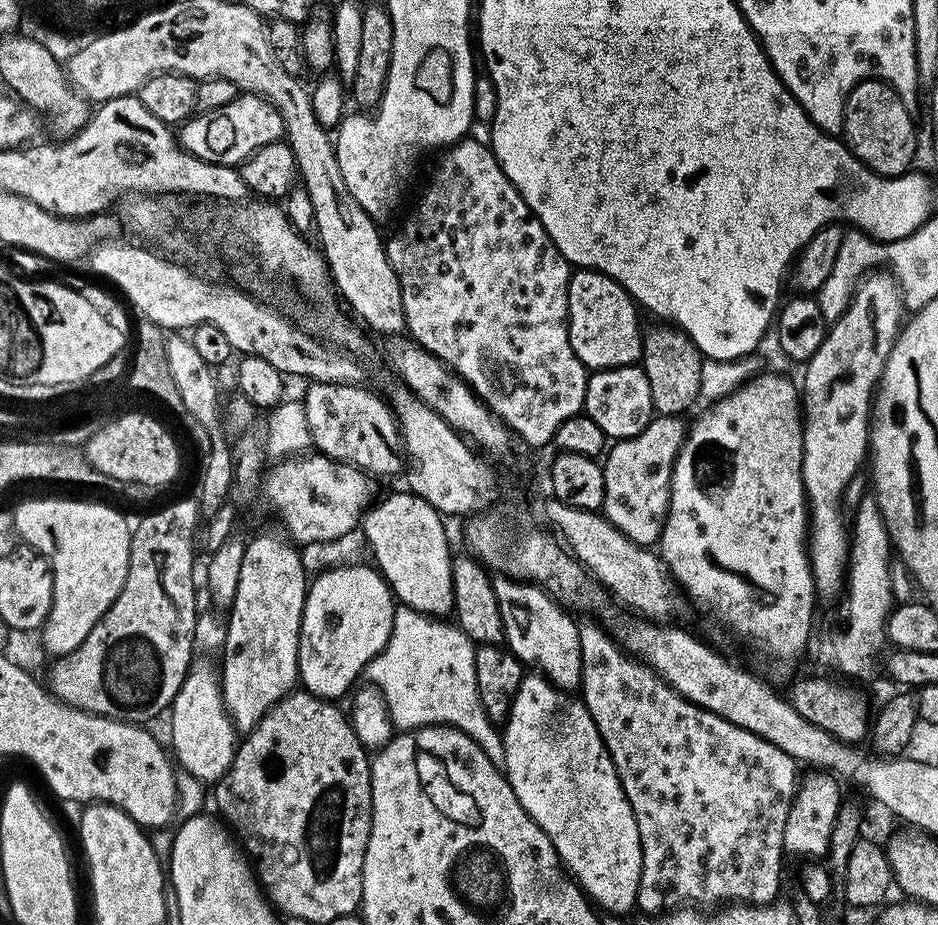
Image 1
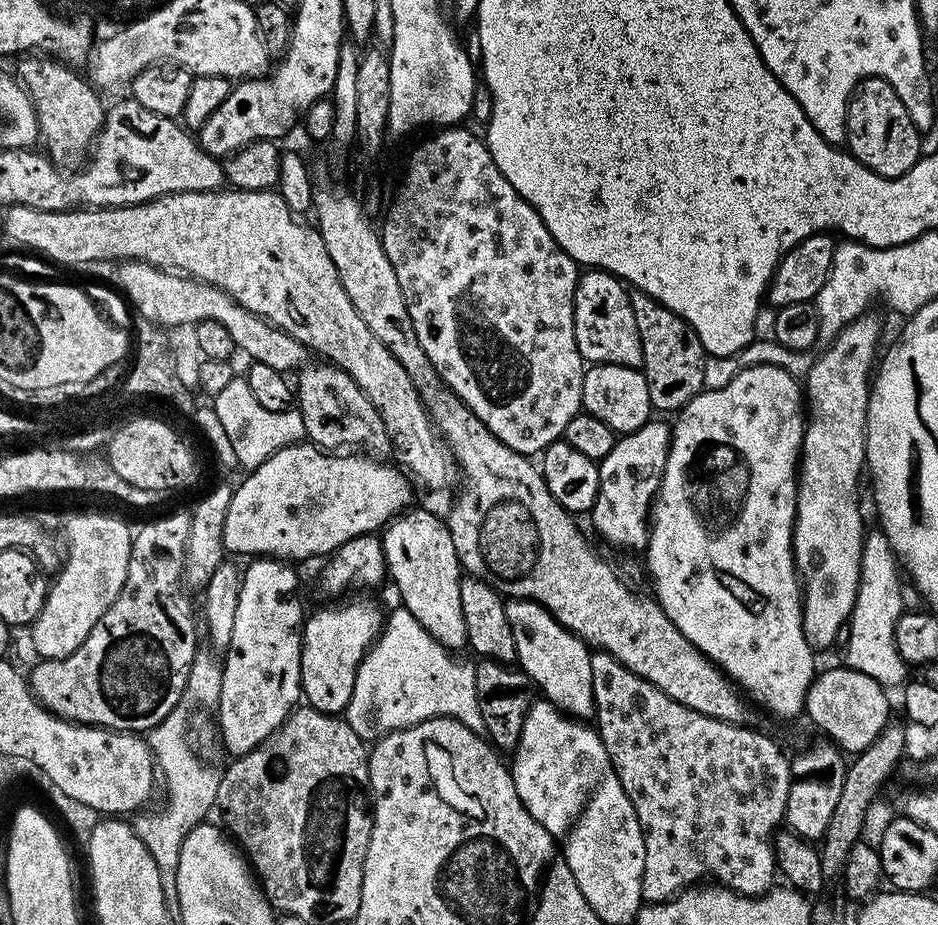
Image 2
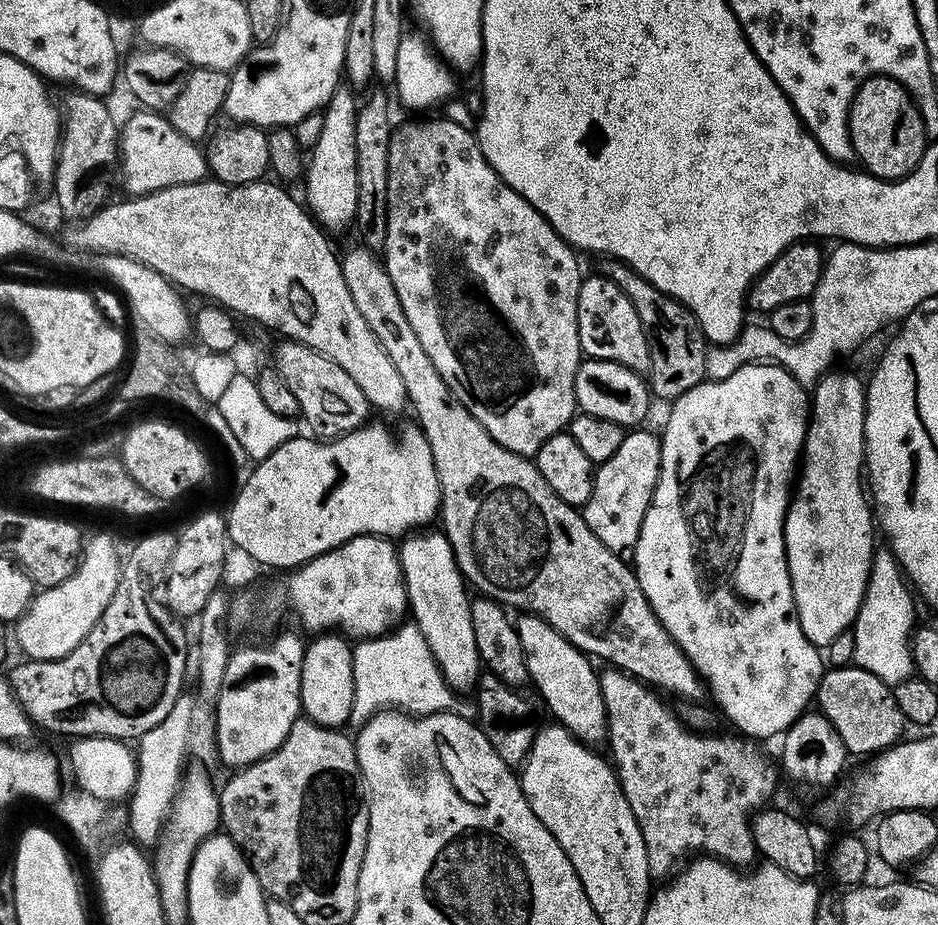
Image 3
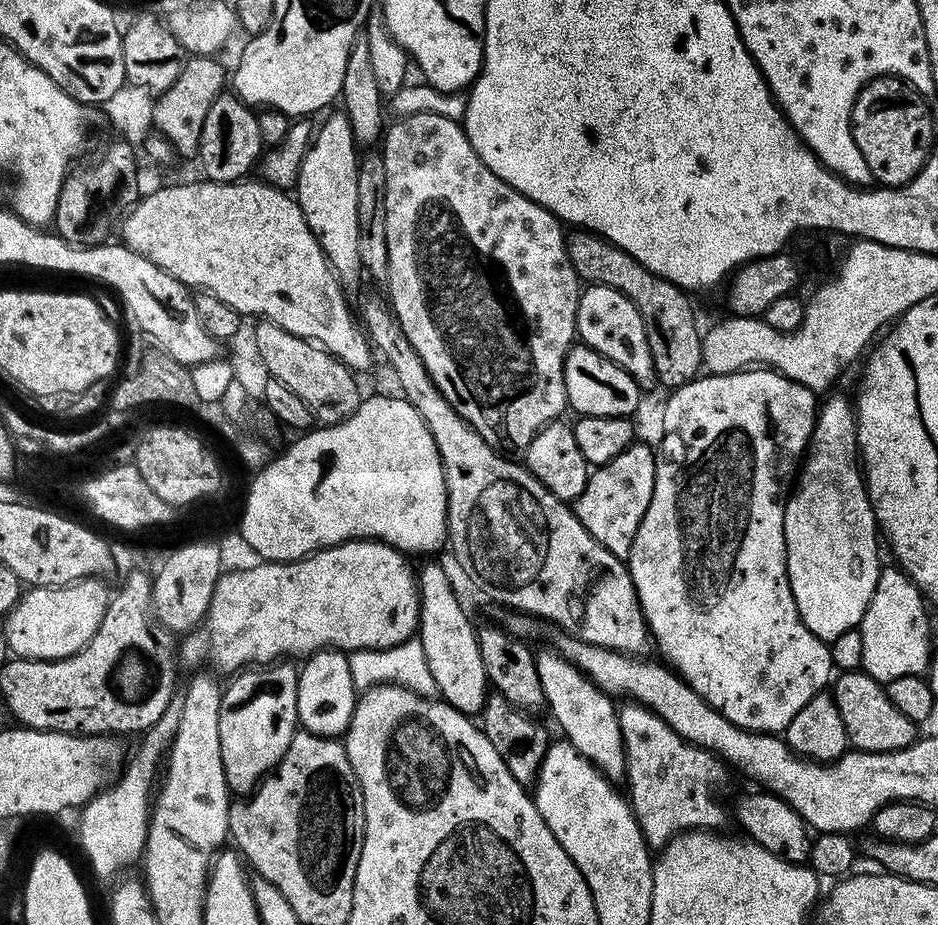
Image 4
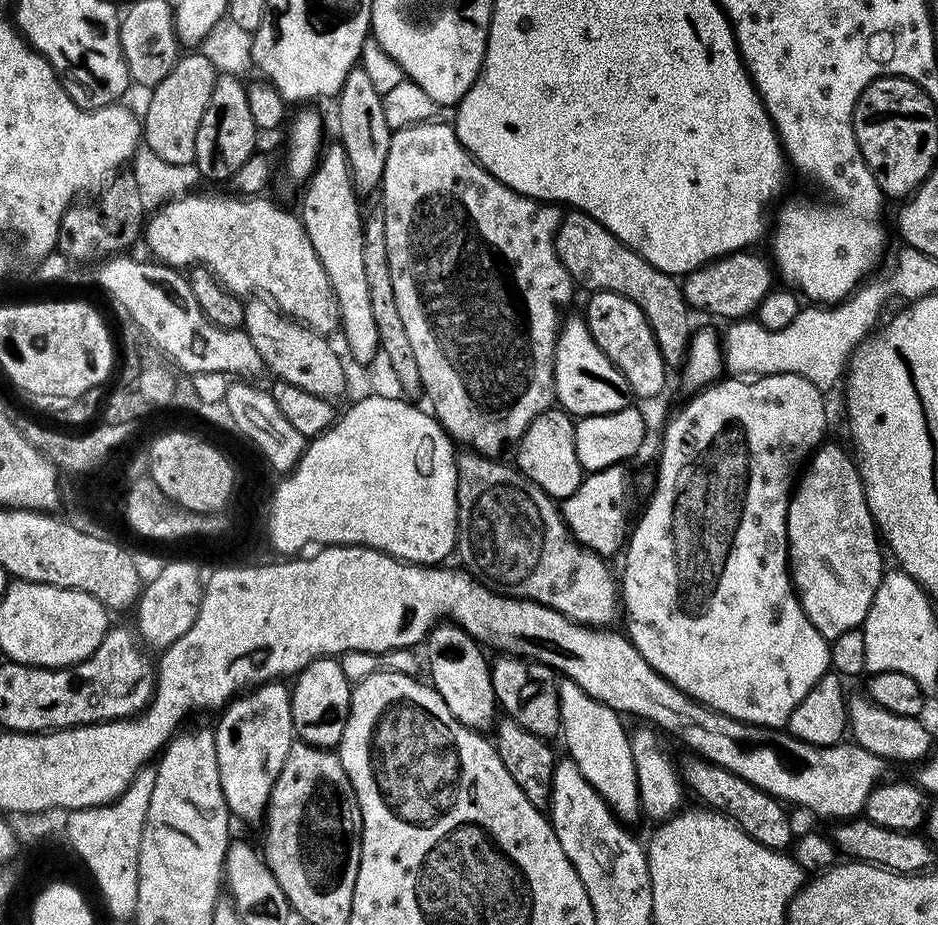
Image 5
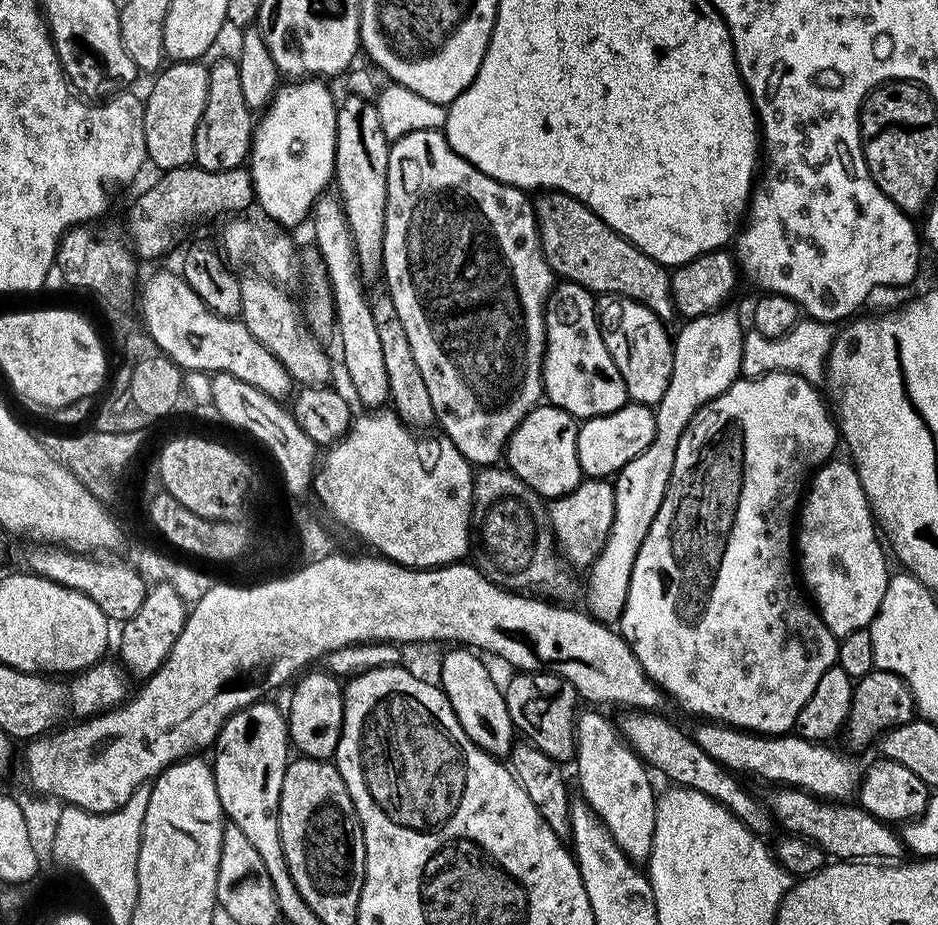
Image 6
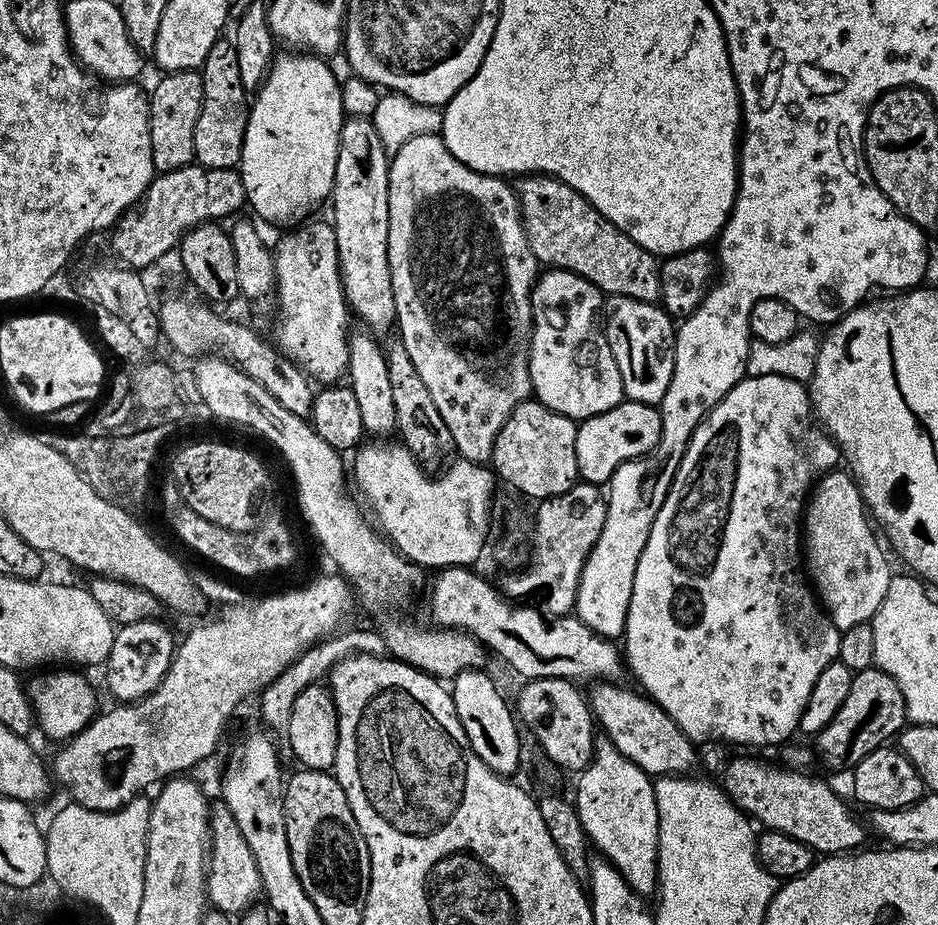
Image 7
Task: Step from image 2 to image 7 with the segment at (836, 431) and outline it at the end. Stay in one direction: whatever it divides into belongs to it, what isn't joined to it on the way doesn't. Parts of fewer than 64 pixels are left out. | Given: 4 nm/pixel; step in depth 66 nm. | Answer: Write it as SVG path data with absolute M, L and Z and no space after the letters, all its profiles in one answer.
M840 471L827 472L821 480L816 481L802 517L802 544L806 549L806 572L814 585L814 591L834 626L843 633L852 626L871 621L878 606L882 606L882 598L886 598L886 590L890 586L894 572L893 569L888 569L888 560L876 541L877 533L864 507L859 484L847 471Z

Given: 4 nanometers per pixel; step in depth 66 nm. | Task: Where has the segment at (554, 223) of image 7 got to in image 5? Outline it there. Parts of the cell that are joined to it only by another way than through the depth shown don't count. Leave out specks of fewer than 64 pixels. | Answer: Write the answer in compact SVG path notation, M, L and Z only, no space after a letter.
M575 210L569 211L560 221L556 231L556 253L579 287L581 284L587 290L613 292L622 294L622 298L630 298L630 302L642 310L646 322L650 322L650 330L665 364L672 370L683 365L688 343L692 341L694 312L686 302L681 281L673 273L658 270L646 262L646 258L626 247L617 236L610 234L602 222Z

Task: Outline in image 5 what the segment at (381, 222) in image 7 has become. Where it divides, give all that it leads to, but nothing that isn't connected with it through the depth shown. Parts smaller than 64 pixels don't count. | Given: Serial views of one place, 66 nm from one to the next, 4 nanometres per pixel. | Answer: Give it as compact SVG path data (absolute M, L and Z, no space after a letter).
M357 66L346 74L346 82L340 88L335 101L336 112L340 115L339 143L343 144L348 159L348 169L352 172L352 183L357 193L372 192L381 187L386 166L386 154L390 150L394 129L387 125L383 114L384 97L381 89L376 89L372 76L363 66Z

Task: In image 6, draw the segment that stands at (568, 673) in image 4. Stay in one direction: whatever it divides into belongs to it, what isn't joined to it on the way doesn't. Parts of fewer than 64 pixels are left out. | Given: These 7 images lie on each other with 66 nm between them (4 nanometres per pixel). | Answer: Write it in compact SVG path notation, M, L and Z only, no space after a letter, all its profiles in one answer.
M592 710L596 712L584 712L581 711L574 720L574 731L576 733L576 755L574 757L574 765L576 764L576 780L580 783L580 792L582 795L583 803L587 804L591 808L593 814L600 819L601 822L606 826L606 830L614 838L614 842L618 842L620 849L626 853L629 860L633 862L644 862L647 861L650 850L652 849L652 839L654 838L654 818L656 817L656 798L658 795L657 789L652 789L652 780L649 769L646 767L643 760L632 751L631 746L624 741L623 736L620 734L619 727L615 723L612 724L603 716L603 711Z

